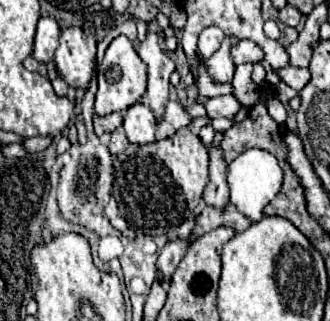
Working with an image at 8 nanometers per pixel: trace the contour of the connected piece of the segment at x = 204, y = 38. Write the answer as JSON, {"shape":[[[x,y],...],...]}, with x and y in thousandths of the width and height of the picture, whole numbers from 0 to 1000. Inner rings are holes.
{"shape":[[[624,84],[600,115],[600,171],[606,171],[606,184],[630,184],[648,159],[661,159],[673,121],[679,121],[679,103],[667,90]]]}

